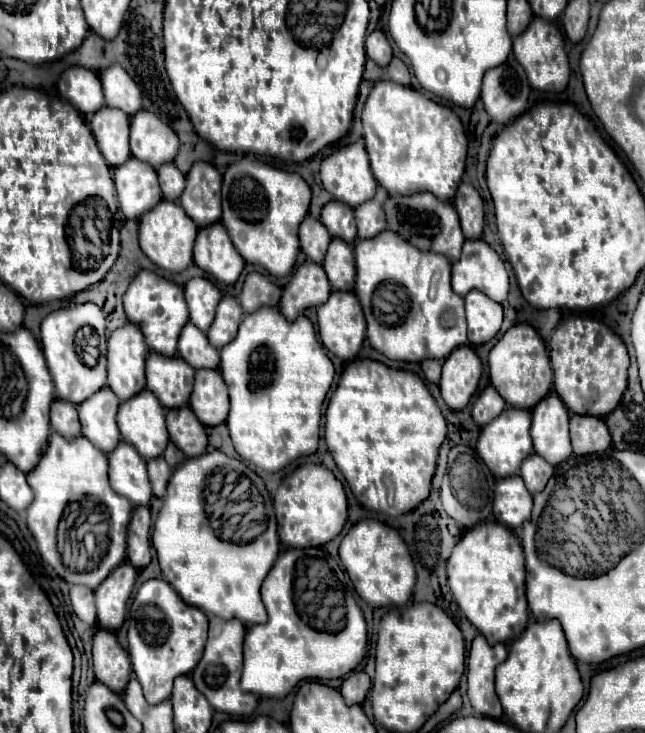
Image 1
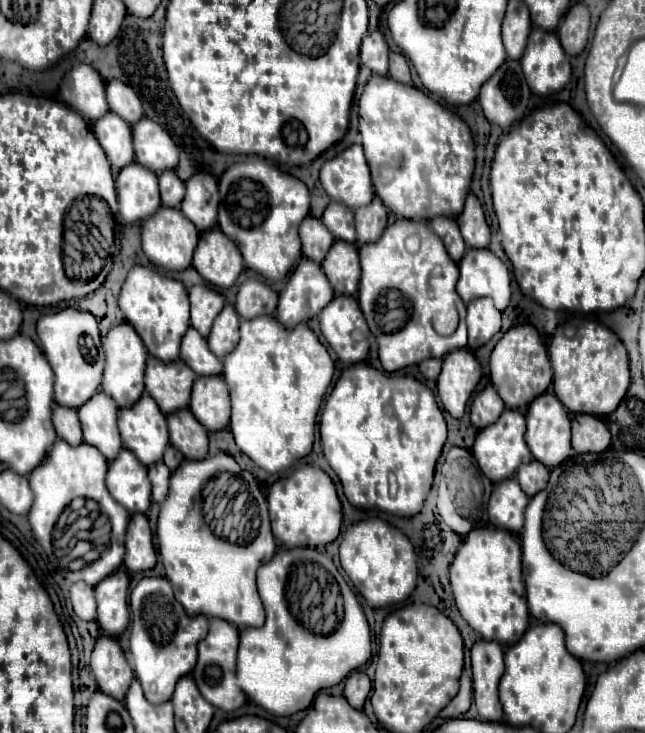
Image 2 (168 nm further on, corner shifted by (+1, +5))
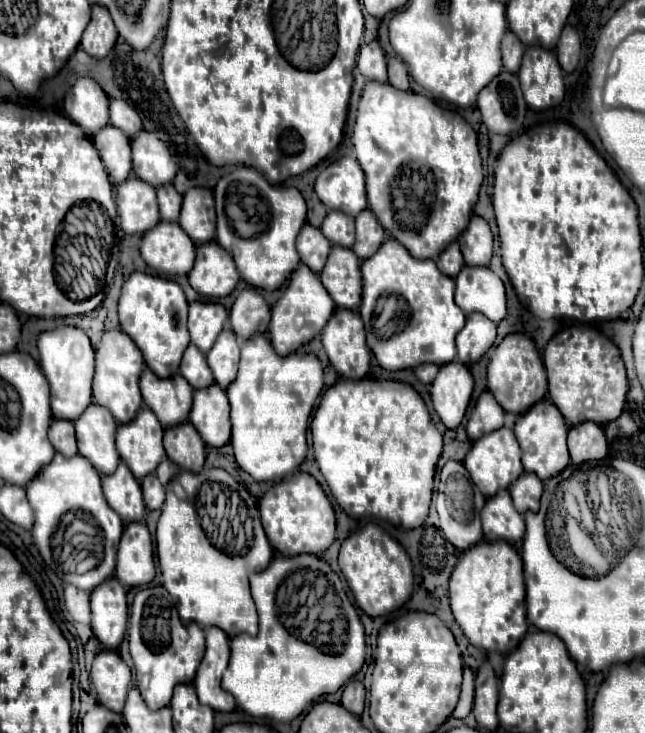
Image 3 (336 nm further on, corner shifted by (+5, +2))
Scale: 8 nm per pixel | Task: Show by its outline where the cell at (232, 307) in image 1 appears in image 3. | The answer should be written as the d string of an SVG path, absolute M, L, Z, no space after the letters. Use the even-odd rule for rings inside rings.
M230 328L222 330L216 344L206 354L206 360L214 374L216 384L222 386L222 390L226 390L226 386L230 386L230 382L234 382L236 378L238 360L240 360L240 340Z

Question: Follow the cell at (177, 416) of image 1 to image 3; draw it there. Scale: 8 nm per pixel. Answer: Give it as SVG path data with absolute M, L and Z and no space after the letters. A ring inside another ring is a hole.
M190 422L172 426L164 432L166 456L182 470L200 472L206 458L206 444Z

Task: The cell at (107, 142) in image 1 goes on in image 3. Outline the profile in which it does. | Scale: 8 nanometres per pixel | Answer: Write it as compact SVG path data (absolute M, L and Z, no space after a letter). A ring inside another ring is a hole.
M106 126L94 136L94 146L110 174L112 184L122 184L132 174L130 140L116 126Z

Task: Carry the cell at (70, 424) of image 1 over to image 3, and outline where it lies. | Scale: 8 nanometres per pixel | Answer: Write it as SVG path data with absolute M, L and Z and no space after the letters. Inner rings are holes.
M52 420L50 430L48 430L48 438L50 438L54 450L60 452L60 454L66 454L66 458L72 458L74 454L78 454L76 438L74 438L74 424L72 422Z

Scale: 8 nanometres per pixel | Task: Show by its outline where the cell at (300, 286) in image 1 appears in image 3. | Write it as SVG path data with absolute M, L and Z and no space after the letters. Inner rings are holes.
M300 264L294 270L290 284L286 286L282 298L272 308L268 338L270 338L270 344L274 346L276 354L286 356L286 354L296 352L300 346L308 344L314 336L318 336L322 332L326 322L334 314L334 308L336 306L334 306L330 294L326 294L326 288L322 286L318 274L314 274L306 264Z

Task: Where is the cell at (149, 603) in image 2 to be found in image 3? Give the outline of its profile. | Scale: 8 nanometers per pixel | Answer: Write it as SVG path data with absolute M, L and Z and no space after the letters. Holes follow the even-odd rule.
M164 586L146 588L136 594L130 606L128 642L136 670L136 688L140 690L150 710L160 710L162 706L168 706L176 684L188 684L194 680L198 662L202 662L202 654L206 650L202 628L194 622L188 626L180 622L178 610L170 594L166 594Z

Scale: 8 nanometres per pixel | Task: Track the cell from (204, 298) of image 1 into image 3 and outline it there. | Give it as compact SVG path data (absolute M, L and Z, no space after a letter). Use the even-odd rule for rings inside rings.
M192 302L190 304L190 316L188 316L188 330L192 336L192 344L206 354L218 334L226 328L228 324L228 312L222 304L214 302Z

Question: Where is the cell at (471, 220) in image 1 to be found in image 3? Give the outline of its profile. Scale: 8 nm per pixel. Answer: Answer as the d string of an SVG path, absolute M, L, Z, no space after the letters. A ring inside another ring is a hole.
M472 216L466 232L460 234L458 238L464 262L468 266L488 266L492 258L492 246L494 238L490 232L490 226L484 218Z

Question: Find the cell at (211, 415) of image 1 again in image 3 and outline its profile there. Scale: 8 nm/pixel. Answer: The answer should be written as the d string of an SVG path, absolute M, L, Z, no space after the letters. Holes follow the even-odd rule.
M218 384L194 392L190 422L208 446L222 448L230 442L230 404Z

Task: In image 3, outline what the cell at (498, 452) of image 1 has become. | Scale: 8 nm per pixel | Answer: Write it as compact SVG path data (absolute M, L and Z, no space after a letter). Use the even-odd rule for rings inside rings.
M504 426L500 430L494 430L490 434L482 436L480 440L476 440L464 458L464 466L470 474L472 484L484 494L484 498L492 498L500 490L506 490L514 482L514 478L518 478L524 472L520 456L522 456L522 452L514 438L514 432Z

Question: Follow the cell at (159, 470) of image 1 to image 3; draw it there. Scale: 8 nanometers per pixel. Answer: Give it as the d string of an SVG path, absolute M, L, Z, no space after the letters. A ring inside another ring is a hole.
M148 474L142 482L142 494L144 494L144 502L146 502L146 508L148 510L158 510L164 502L164 486L160 484L158 476L156 474Z

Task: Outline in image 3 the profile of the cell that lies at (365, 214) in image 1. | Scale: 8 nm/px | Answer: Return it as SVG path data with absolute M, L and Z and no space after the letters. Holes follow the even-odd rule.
M362 210L356 216L356 244L352 248L354 254L360 260L366 260L372 254L376 254L376 250L380 248L380 244L384 240L386 240L386 232L378 224L376 216L372 214L372 210Z

